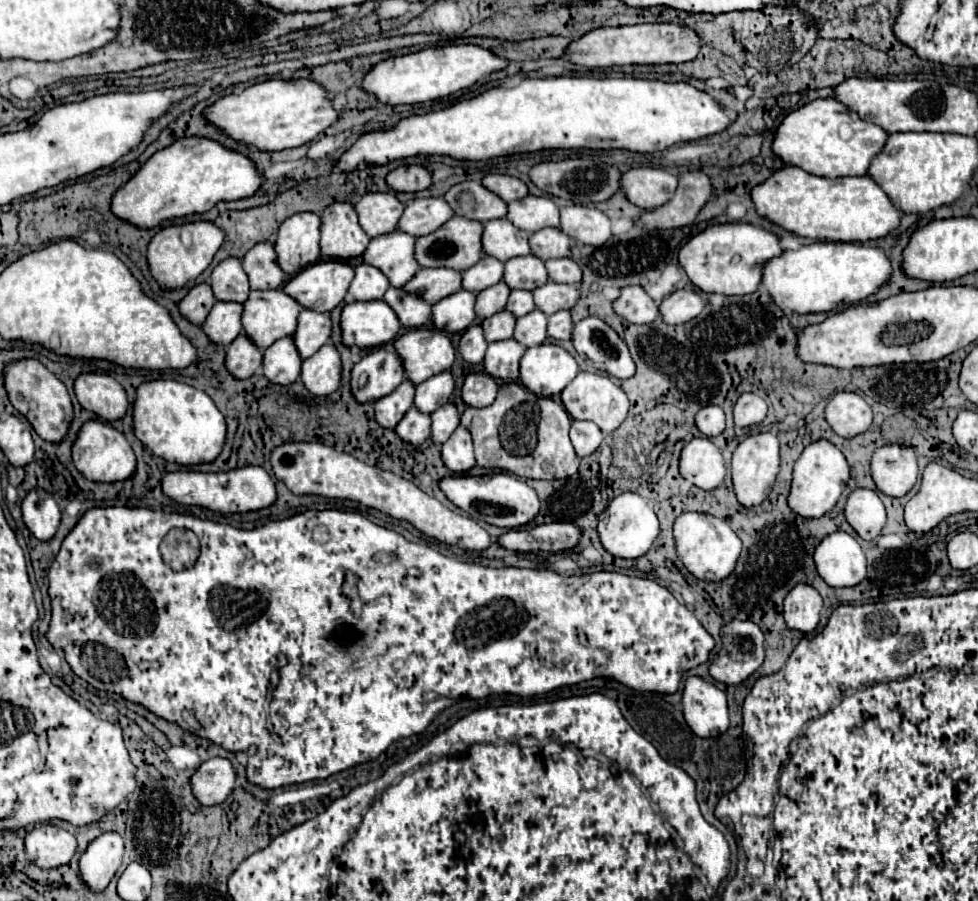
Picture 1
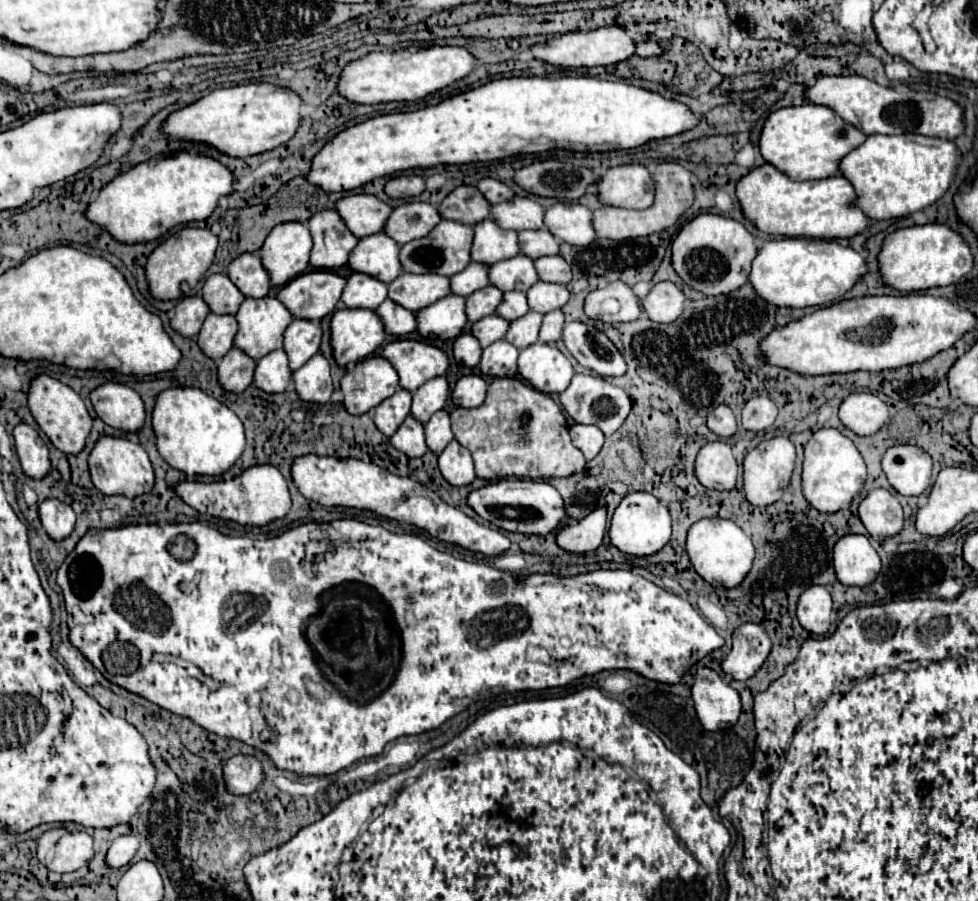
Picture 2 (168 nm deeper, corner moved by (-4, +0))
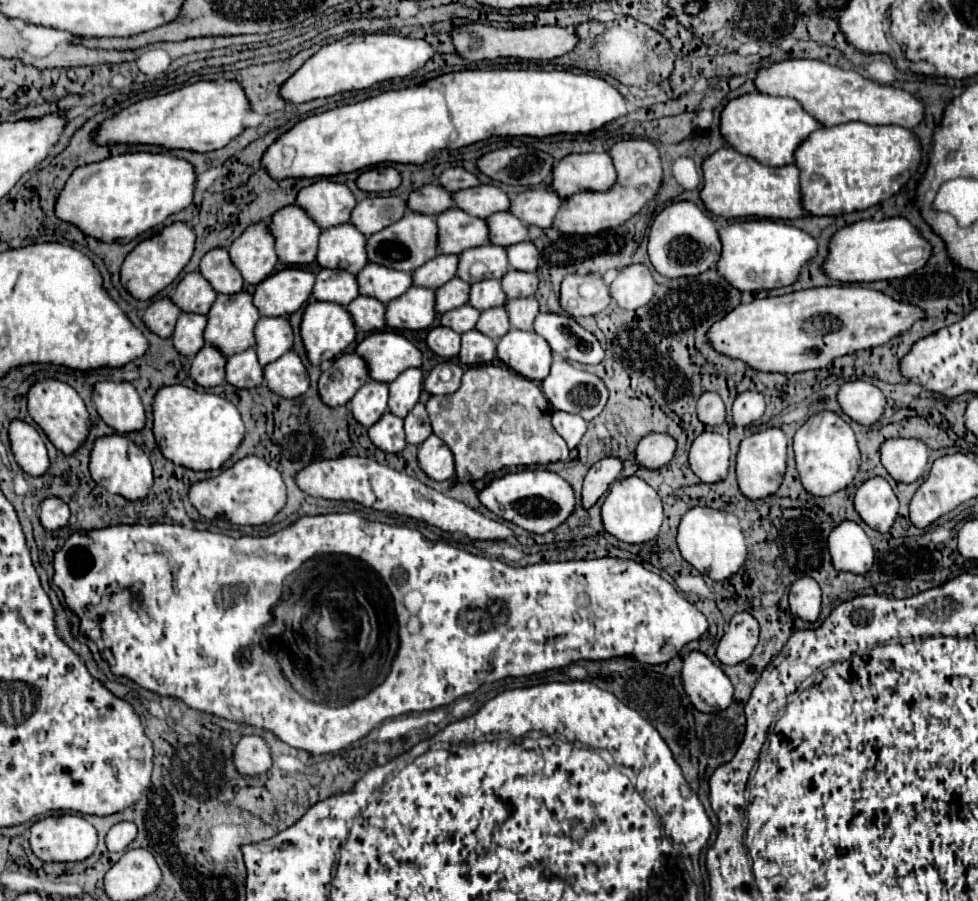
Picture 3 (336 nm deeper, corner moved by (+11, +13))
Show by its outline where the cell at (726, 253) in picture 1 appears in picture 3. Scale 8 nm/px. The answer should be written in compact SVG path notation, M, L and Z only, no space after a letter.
M676 201L668 205L656 215L650 227L648 257L654 269L660 275L666 275L670 279L704 273L718 261L720 249L722 245L718 239L718 227L712 223L712 219L704 211L700 211L690 201Z

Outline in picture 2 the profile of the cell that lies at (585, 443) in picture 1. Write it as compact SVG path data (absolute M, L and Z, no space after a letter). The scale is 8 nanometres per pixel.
M573 424L569 428L569 432L571 432L573 446L579 448L587 460L593 460L599 454L599 450L603 446L603 440L605 440L605 434L597 426Z

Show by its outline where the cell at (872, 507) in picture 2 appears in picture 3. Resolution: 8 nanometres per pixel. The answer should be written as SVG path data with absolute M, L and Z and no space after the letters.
M872 477L858 487L854 507L866 525L886 533L894 525L900 505L890 483L884 477Z

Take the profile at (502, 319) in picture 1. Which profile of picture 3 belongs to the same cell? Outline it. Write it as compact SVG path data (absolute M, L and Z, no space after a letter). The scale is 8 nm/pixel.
M462 305L462 307L458 307L458 309L452 309L452 311L444 313L444 315L440 317L440 323L442 323L444 327L454 329L456 333L466 333L466 331L474 329L478 317L480 317L480 311L478 311L478 309L474 309L472 305Z

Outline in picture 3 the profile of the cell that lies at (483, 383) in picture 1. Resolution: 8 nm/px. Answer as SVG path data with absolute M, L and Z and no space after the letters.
M444 361L438 363L424 379L424 389L430 395L448 395L454 393L460 387L460 379L462 379L462 367L452 363L452 361Z

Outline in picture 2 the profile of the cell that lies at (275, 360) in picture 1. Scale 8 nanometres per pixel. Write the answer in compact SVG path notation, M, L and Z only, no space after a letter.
M273 350L263 356L255 368L255 386L265 392L285 392L293 380L289 358L283 350Z

